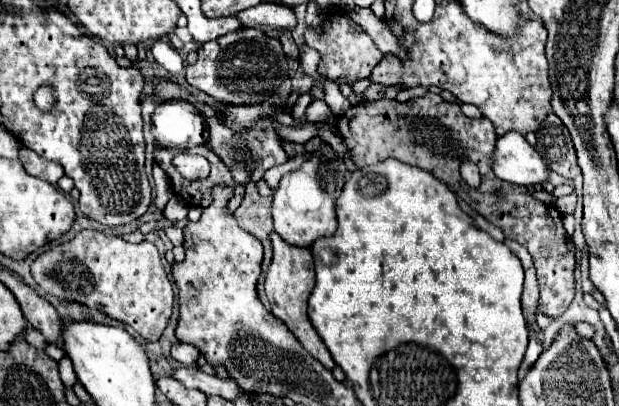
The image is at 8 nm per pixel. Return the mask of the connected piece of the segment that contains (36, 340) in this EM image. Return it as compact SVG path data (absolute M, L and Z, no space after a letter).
M27 327L27 329L23 331L23 337L25 337L25 341L27 341L29 345L33 345L35 349L43 349L43 347L47 345L45 337L41 337L41 333L37 333L37 329L33 329L33 327Z

